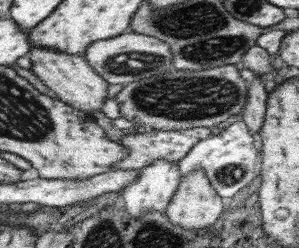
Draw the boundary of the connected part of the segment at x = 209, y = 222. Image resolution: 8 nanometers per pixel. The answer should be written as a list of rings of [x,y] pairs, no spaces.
[[[195,170],[181,176],[165,210],[166,218],[173,226],[185,230],[214,228],[213,222],[223,214],[223,200],[211,188],[203,170]]]

